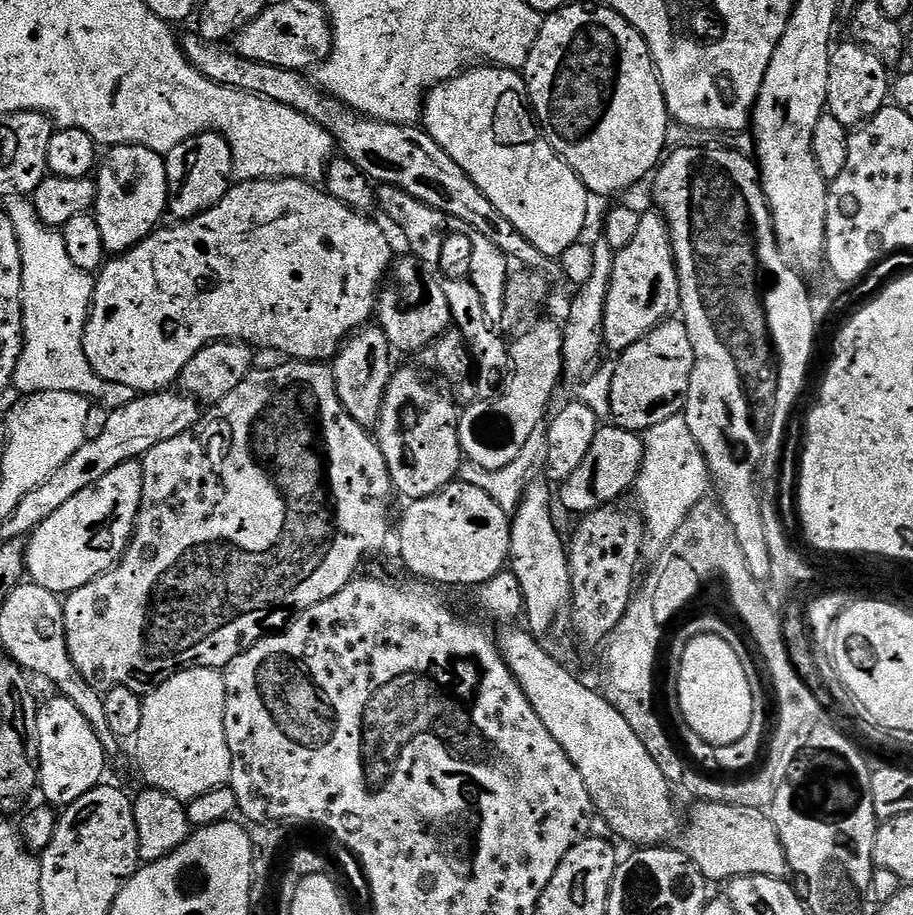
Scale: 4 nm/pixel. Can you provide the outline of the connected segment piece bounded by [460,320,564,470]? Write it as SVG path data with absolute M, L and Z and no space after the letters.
M540 320L533 328L526 329L516 341L514 339L511 341L510 360L514 367L511 369L506 387L491 398L484 398L488 400L474 401L468 409L460 412L460 451L471 463L486 470L498 470L502 466L510 466L510 462L514 462L514 458L518 458L518 454L522 454L522 450L530 442L530 434L534 434L534 430L545 423L549 415L548 403L551 402L556 387L562 384L564 375L563 337L564 333L559 323L556 325L552 320Z

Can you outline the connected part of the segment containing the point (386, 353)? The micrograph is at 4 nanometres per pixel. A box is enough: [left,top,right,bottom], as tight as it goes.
[331,326,394,430]

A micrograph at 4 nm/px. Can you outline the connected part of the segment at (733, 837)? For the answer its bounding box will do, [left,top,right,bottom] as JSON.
[679,802,789,882]

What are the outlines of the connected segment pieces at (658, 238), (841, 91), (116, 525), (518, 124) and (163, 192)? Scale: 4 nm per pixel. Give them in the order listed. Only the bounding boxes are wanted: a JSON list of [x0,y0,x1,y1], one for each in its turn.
[[604,211,680,354],[826,43,890,130],[24,460,141,594],[422,66,590,258],[94,144,168,254]]

